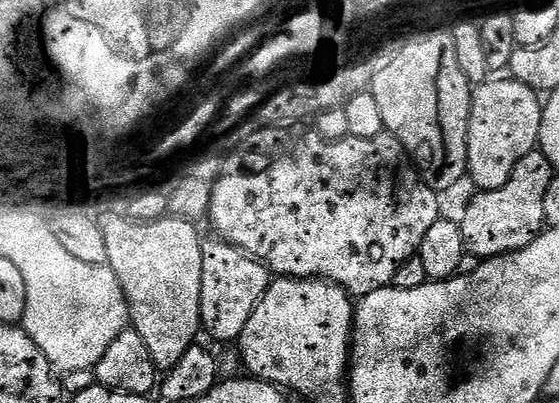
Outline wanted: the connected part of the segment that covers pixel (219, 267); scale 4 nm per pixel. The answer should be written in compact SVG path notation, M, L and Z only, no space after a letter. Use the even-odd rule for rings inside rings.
M220 237L206 238L201 244L203 253L203 279L199 293L201 306L201 326L204 334L210 335L217 343L229 343L240 340L247 321L255 305L265 295L271 282L271 272L265 264L260 263L245 251Z

